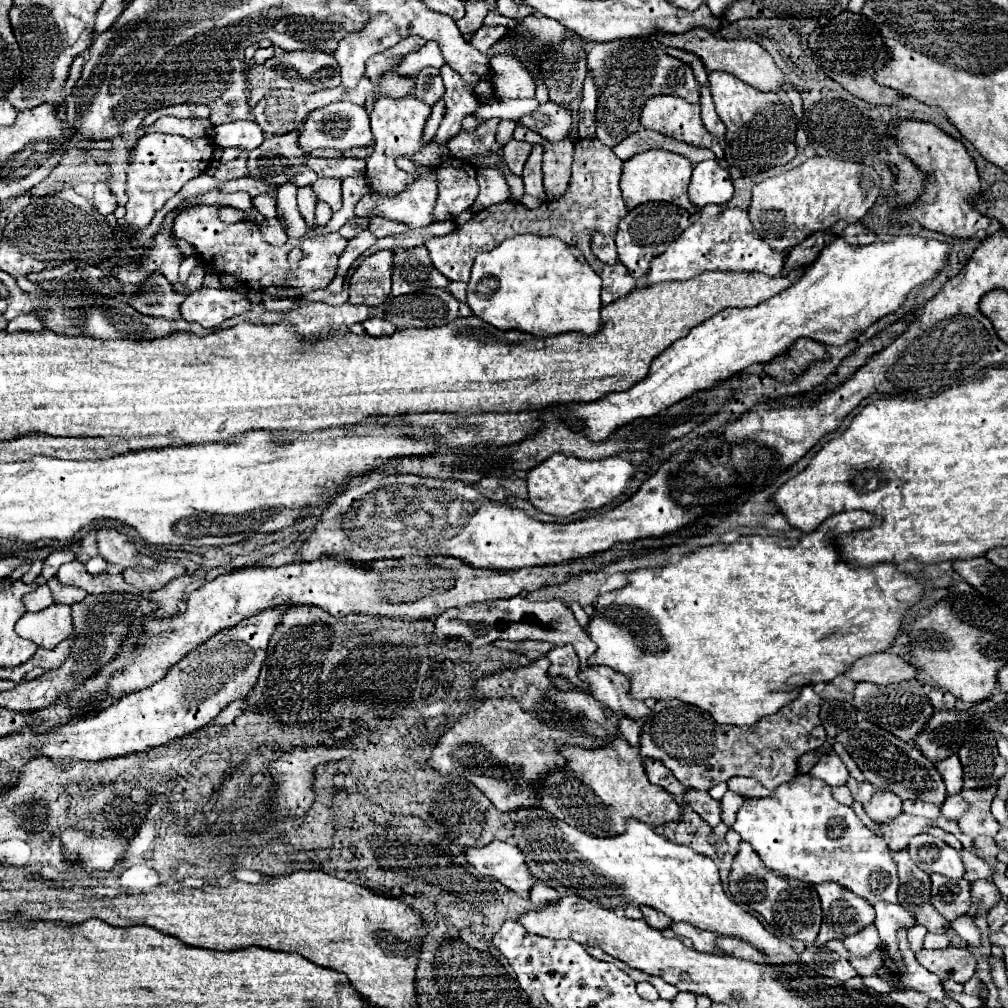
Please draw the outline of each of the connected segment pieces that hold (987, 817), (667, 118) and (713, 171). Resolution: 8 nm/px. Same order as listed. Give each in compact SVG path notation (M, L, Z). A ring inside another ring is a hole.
M1000 782L990 784L990 788L968 789L960 793L962 798L969 804L969 809L966 814L958 820L960 830L962 830L966 836L970 836L970 838L976 838L976 836L982 836L982 834L984 834L984 836L996 836L996 832L1000 830L1000 824L996 822L996 818L992 816L990 811L992 798L985 796L985 794L989 795L990 790L996 792L998 784L1000 784ZM970 795L975 795L972 800ZM970 801L974 801L974 803L972 804L971 802L970 804Z
M652 96L644 108L642 108L642 114L640 114L640 124L644 128L650 128L650 130L656 130L664 136L670 136L674 140L680 140L680 142L686 142L690 146L700 146L700 148L708 148L716 154L718 160L724 158L724 152L720 148L720 142L714 134L710 134L702 120L700 120L700 104L688 104L686 100L680 100L678 96Z
M704 160L694 166L690 180L690 202L700 210L708 204L726 204L732 198L730 174L716 162Z

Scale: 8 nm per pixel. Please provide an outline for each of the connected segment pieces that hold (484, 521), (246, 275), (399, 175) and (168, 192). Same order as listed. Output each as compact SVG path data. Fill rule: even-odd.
M688 452L674 454L626 502L570 524L542 524L522 510L484 498L464 482L384 474L378 480L366 480L336 496L318 518L318 528L302 544L298 556L310 562L340 554L352 558L356 564L368 564L380 558L402 558L406 554L448 554L470 566L504 572L578 560L606 552L620 542L628 544L678 532L704 514L704 508L684 510L670 498L670 476L688 460Z
M194 206L186 212L180 212L174 220L174 234L198 250L204 266L234 274L256 292L292 298L304 296L318 288L326 288L336 276L336 260L346 248L346 238L340 234L316 236L312 240L300 238L298 246L302 250L302 260L298 264L288 264L288 254L296 246L296 240L288 240L286 246L280 248L270 246L262 240L258 224L248 220L238 224L224 224L218 218L218 210L220 206ZM248 250L254 250L254 256L250 256Z
M388 96L378 98L374 102L374 110L370 112L370 120L372 120L372 132L376 138L376 146L372 156L366 158L368 170L366 170L366 178L372 190L384 192L384 194L398 194L400 190L404 190L416 174L408 174L396 168L396 158L398 156L406 156L410 158L414 152L418 152L424 144L422 144L422 130L424 124L431 114L431 107L426 104L420 104L420 100L416 100L414 96L406 96L402 100L392 100Z
M146 134L138 140L132 162L128 166L128 204L126 222L142 230L152 216L164 206L164 202L174 196L188 180L202 174L212 162L212 140L184 140L172 134Z

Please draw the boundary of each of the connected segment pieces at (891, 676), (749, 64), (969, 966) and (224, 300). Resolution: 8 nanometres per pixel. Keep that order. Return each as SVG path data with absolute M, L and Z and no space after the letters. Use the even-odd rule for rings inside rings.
M884 652L884 654L870 654L860 658L848 672L848 678L854 682L872 682L872 684L894 684L906 682L916 678L916 668L904 658Z
M692 28L692 30L684 32L684 34L656 32L654 36L664 46L672 46L672 48L680 48L680 50L696 54L704 62L704 68L706 68L708 74L714 72L714 70L724 70L724 72L734 74L742 82L746 82L746 84L750 84L750 86L754 86L758 90L764 90L764 92L778 90L778 88L782 88L782 84L788 82L788 78L774 64L772 56L760 44L756 44L752 40L722 40L722 38L716 38L706 28Z
M944 948L944 950L920 950L916 960L936 976L952 976L956 982L964 984L974 974L974 956L968 948Z
M202 287L190 294L180 306L182 318L198 322L204 328L217 327L220 322L238 316L250 308L250 300L236 290L215 290Z

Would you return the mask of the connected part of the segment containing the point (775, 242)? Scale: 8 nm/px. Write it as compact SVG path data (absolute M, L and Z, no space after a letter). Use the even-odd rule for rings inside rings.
M808 158L804 164L768 178L752 188L748 216L754 232L776 252L788 252L814 232L824 232L838 220L856 224L874 206L880 192L880 176L866 164L840 162L834 158Z

